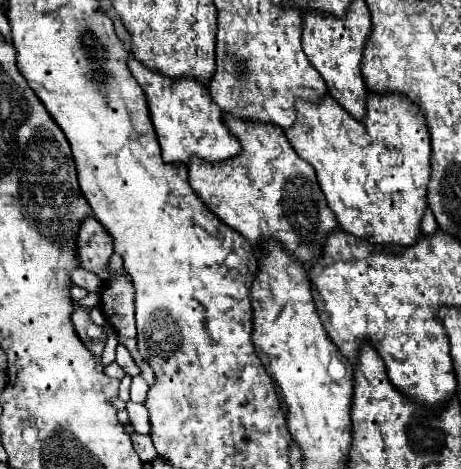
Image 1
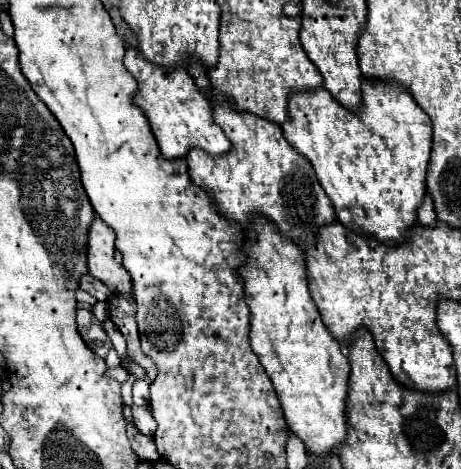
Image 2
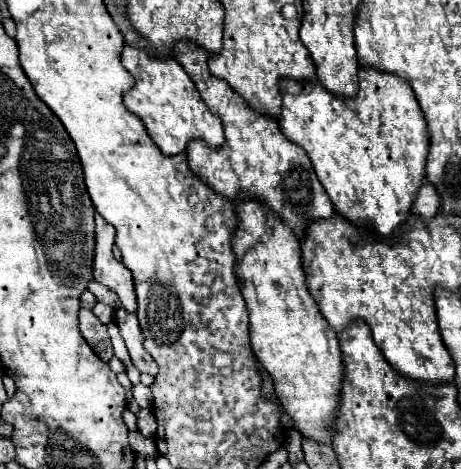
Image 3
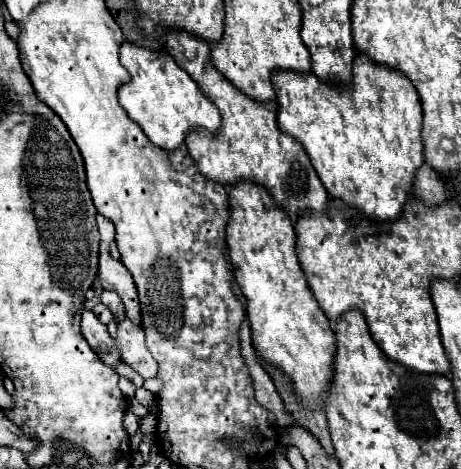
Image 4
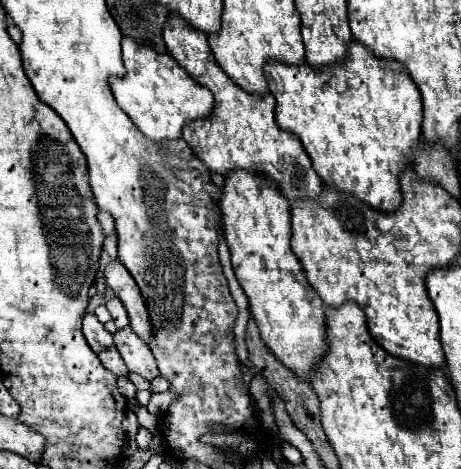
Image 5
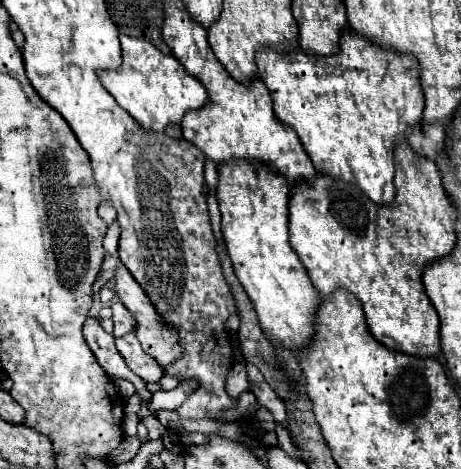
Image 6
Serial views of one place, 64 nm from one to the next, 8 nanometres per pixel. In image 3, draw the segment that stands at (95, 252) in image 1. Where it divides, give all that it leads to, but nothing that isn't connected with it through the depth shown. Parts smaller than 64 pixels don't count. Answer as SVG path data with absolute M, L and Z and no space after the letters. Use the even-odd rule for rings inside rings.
M96 214L96 256L94 256L94 280L114 290L126 312L136 314L136 294L130 270L114 260L114 228Z

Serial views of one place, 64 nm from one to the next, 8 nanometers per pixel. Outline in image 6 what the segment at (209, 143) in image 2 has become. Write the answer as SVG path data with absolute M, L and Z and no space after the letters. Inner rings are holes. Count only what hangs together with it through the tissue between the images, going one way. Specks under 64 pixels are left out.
M120 34L120 46L122 66L118 70L100 70L98 78L144 130L164 132L170 122L180 122L188 110L202 108L208 102L208 92L202 82L190 76L172 54L162 54L148 40L130 38L126 34Z

